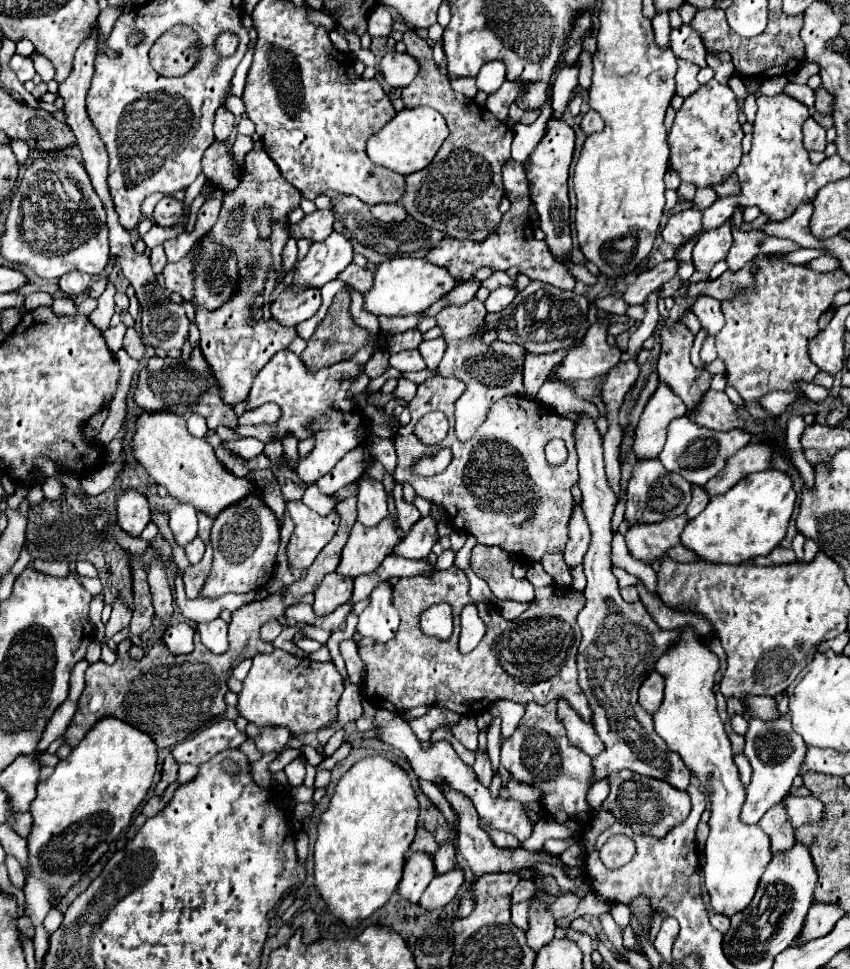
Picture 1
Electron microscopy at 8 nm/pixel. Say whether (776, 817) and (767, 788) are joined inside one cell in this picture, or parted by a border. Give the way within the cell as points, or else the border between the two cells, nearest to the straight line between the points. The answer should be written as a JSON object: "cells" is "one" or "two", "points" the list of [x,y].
{"cells":"two","points":[[758,825],[759,820],[761,820],[761,818],[772,807],[775,807],[787,795]]}

